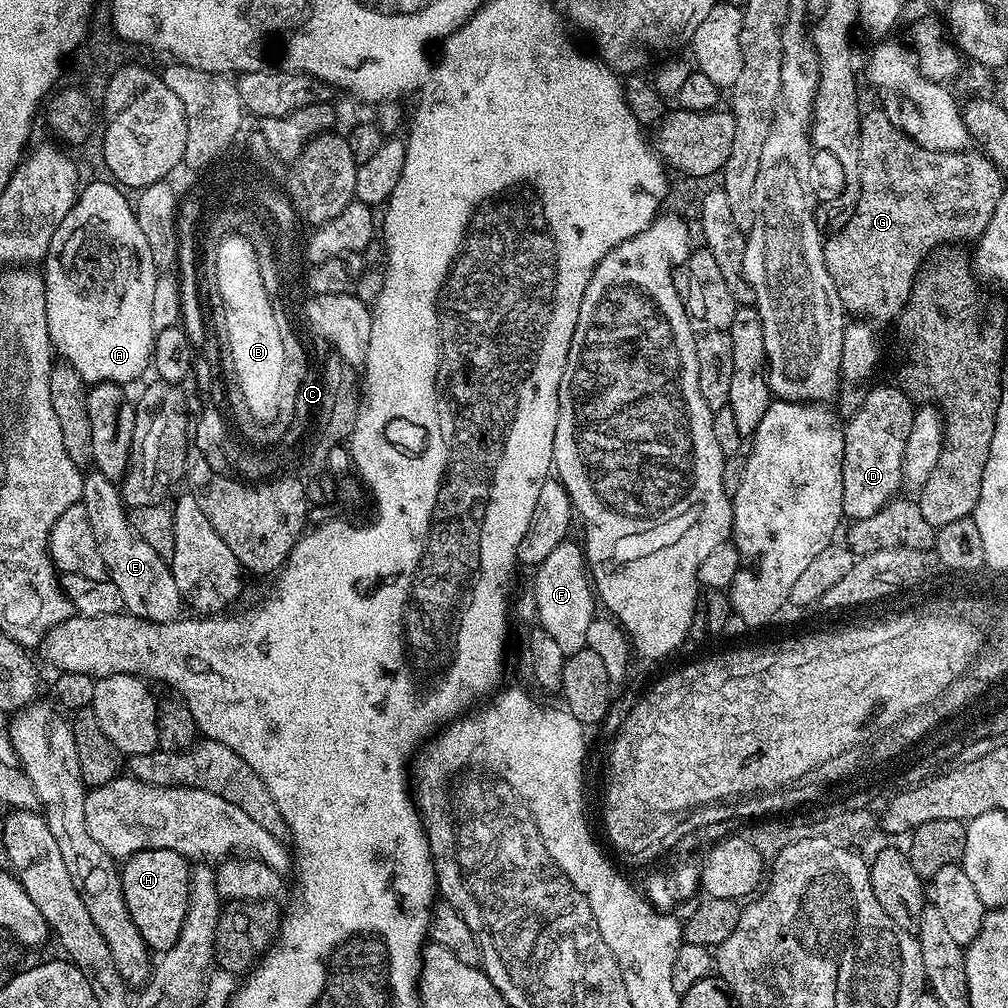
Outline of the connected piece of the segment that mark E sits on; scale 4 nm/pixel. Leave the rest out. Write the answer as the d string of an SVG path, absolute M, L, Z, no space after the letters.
M101 472L87 473L81 503L86 506L98 552L107 566L109 579L122 595L125 611L150 622L173 623L181 615L184 601L174 581L171 565L134 531L117 483Z

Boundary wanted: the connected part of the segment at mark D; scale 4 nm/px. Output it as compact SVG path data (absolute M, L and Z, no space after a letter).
M872 388L864 396L860 409L849 418L844 428L844 461L842 462L842 510L849 521L870 518L885 508L889 500L897 495L896 490L902 486L902 460L905 453L906 440L910 435L913 401L908 399L904 389Z

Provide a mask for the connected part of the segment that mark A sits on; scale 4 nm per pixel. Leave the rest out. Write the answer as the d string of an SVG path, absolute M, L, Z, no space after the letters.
M104 180L88 184L85 188L83 185L76 197L76 204L66 218L62 218L48 247L48 255L42 261L46 322L53 349L59 355L60 352L64 355L61 357L72 365L72 369L85 382L93 385L111 380L114 384L124 386L127 380L138 379L144 367L149 367L152 358L154 331L151 310L158 269L151 257L149 243L136 221L133 201L128 201L115 183Z

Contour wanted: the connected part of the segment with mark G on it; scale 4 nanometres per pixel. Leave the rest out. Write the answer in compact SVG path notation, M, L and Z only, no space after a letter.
M876 110L876 112L868 112L865 111L860 118L860 183L858 185L858 191L860 191L860 197L855 197L854 203L856 209L854 210L854 214L849 216L847 220L843 221L840 229L837 230L836 233L833 234L832 237L827 237L824 240L824 265L826 266L826 270L830 270L830 278L834 278L834 286L838 290L838 298L842 302L842 306L844 307L845 313L854 315L856 318L863 318L865 321L873 322L872 320L877 320L878 323L884 324L887 320L895 321L897 317L899 317L900 313L904 311L904 308L908 304L909 298L912 296L912 285L914 281L917 279L918 273L921 271L920 263L924 260L924 255L927 254L928 251L931 250L935 244L946 244L950 240L971 240L971 242L976 242L980 239L980 236L983 234L983 231L986 230L987 223L990 222L990 218L994 215L994 210L996 205L998 205L999 198L1006 189L1006 183L1004 183L1005 177L1001 174L1001 172L994 167L989 161L987 156L981 154L979 151L973 150L973 152L968 152L969 150L961 150L954 152L932 152L930 149L924 149L922 145L918 145L913 141L910 137L906 135L900 128L896 128L892 122L890 122L890 118L887 117L884 111Z

